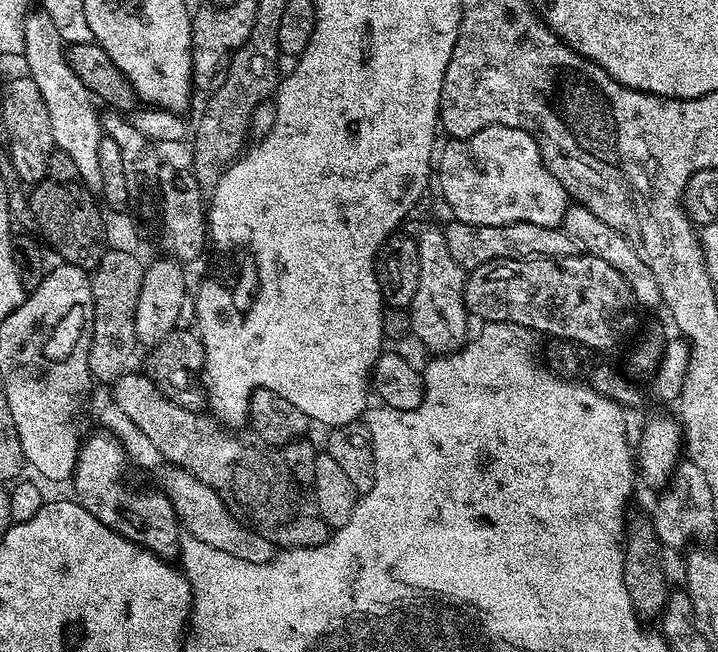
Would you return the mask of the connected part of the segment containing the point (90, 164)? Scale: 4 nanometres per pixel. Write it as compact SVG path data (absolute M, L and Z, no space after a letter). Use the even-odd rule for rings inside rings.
M43 10L29 11L25 19L22 60L28 63L27 75L32 77L34 86L38 86L42 102L46 102L57 149L66 153L74 161L74 166L78 166L78 174L82 174L85 186L93 194L99 194L102 190L102 169L98 166L98 142L102 135L102 120L99 113L96 114L97 105L92 93L86 90L86 86L82 86L82 78L70 70L66 43L59 36L50 15Z

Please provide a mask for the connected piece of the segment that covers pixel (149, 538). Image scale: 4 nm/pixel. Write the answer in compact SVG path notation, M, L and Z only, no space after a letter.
M101 435L90 438L88 436L80 445L76 470L70 479L70 487L76 491L76 503L94 514L94 518L98 518L102 526L110 526L110 530L122 534L122 538L133 540L135 544L150 549L161 558L175 557L182 535L182 525L176 518L172 500L158 493L137 497L134 494L122 494L117 484L117 473L120 472L121 453L124 448L113 435Z

